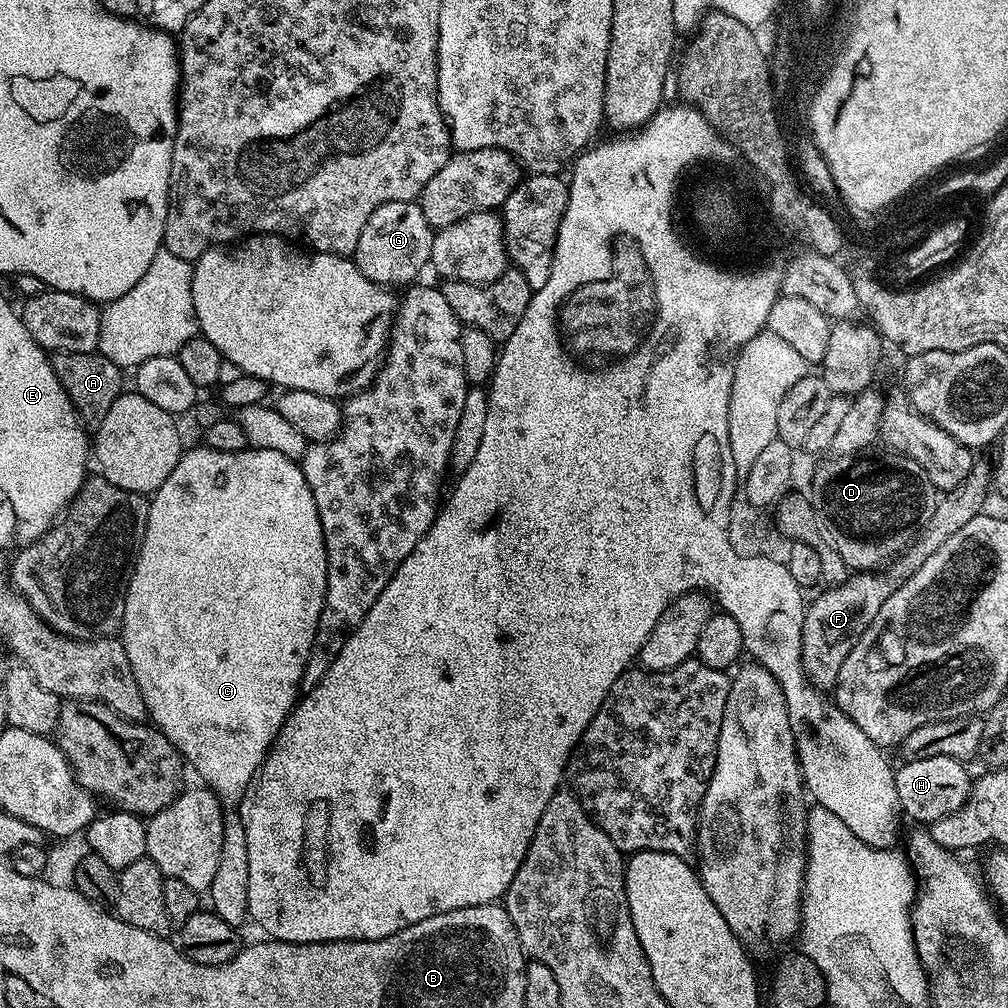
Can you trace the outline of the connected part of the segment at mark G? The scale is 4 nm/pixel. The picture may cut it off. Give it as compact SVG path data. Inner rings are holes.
M416 200L386 202L378 206L378 210L370 214L366 226L362 226L362 234L358 238L358 246L354 253L358 270L370 282L381 286L411 285L415 281L412 279L423 268L429 267L433 235L433 229L428 227Z

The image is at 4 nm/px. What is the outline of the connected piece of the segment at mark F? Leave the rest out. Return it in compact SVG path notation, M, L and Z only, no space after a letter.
M977 459L973 463L972 469L966 474L966 478L961 480L960 485L957 488L947 489L941 495L944 497L941 500L939 497L935 501L930 518L924 523L924 529L887 567L883 570L857 571L855 574L849 575L848 579L843 580L841 584L825 587L823 589L825 592L821 596L816 596L813 600L811 597L810 603L804 610L801 632L802 666L809 684L821 690L835 689L838 670L842 670L842 662L846 662L846 654L850 654L850 650L854 650L860 635L867 630L870 622L874 622L874 614L878 614L878 610L882 610L882 602L886 602L886 598L890 598L890 594L894 594L894 590L898 590L898 586L902 586L902 582L906 582L906 578L910 578L910 574L914 574L914 570L918 570L918 566L922 566L924 559L930 554L934 554L934 550L938 550L938 546L942 546L942 542L946 542L946 538L950 538L950 534L954 534L954 530L962 530L962 526L966 526L966 522L970 522L970 518L981 515L983 508L980 507L983 506L984 499L988 496L988 488L990 492L993 478L993 465L989 461L987 464L986 461Z

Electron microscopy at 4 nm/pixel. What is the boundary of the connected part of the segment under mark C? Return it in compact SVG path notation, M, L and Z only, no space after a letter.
M207 446L199 447L189 447L174 470L170 471L169 477L150 496L146 530L140 538L140 554L132 565L132 577L124 595L124 623L120 625L118 639L124 645L126 658L130 658L130 670L134 670L138 690L146 702L148 720L187 763L188 760L192 763L193 770L205 780L201 781L221 801L228 802L249 791L276 736L298 703L302 670L316 637L318 618L326 607L328 559L318 506L304 477L304 469L297 461L286 458L286 454L278 454L278 450L251 446L242 452L218 452Z

